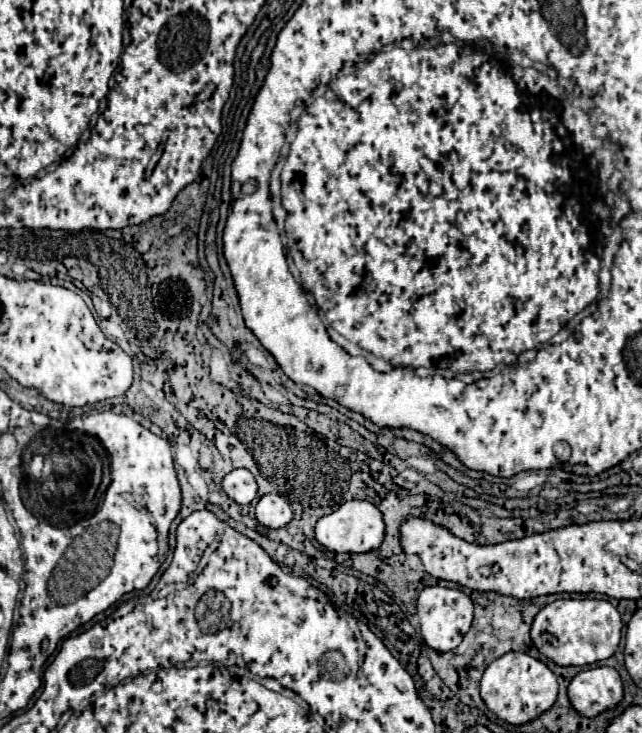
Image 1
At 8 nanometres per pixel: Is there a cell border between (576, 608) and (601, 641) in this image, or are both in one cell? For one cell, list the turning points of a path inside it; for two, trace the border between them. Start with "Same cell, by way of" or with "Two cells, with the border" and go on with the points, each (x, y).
Same cell, by way of (586, 626)

